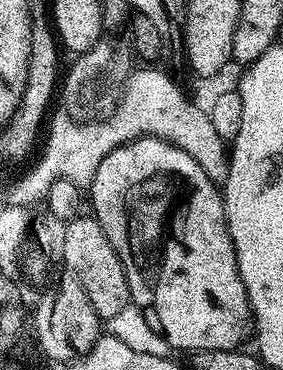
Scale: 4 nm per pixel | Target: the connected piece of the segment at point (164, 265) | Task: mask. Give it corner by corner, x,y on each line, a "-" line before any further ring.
150,135
126,141
121,147
111,150
102,161
113,168
109,176
117,175
117,168
121,168
126,176
133,175
129,168
141,168
137,176
143,180
149,172
153,172
153,168
157,168
157,172
177,172
177,176
181,176
181,188
185,188
185,200
177,200
177,216
173,216
173,224
165,228
165,240
129,240
127,256
131,262
123,264
123,270
127,274
132,307
140,308
148,315
149,323
161,333
170,349
182,348
190,354
236,349
240,345
237,343
245,336
245,327
248,324
250,327
251,309
249,296
237,270
237,255
233,239
229,236
229,227
225,224
225,205
218,185
209,180
190,154

